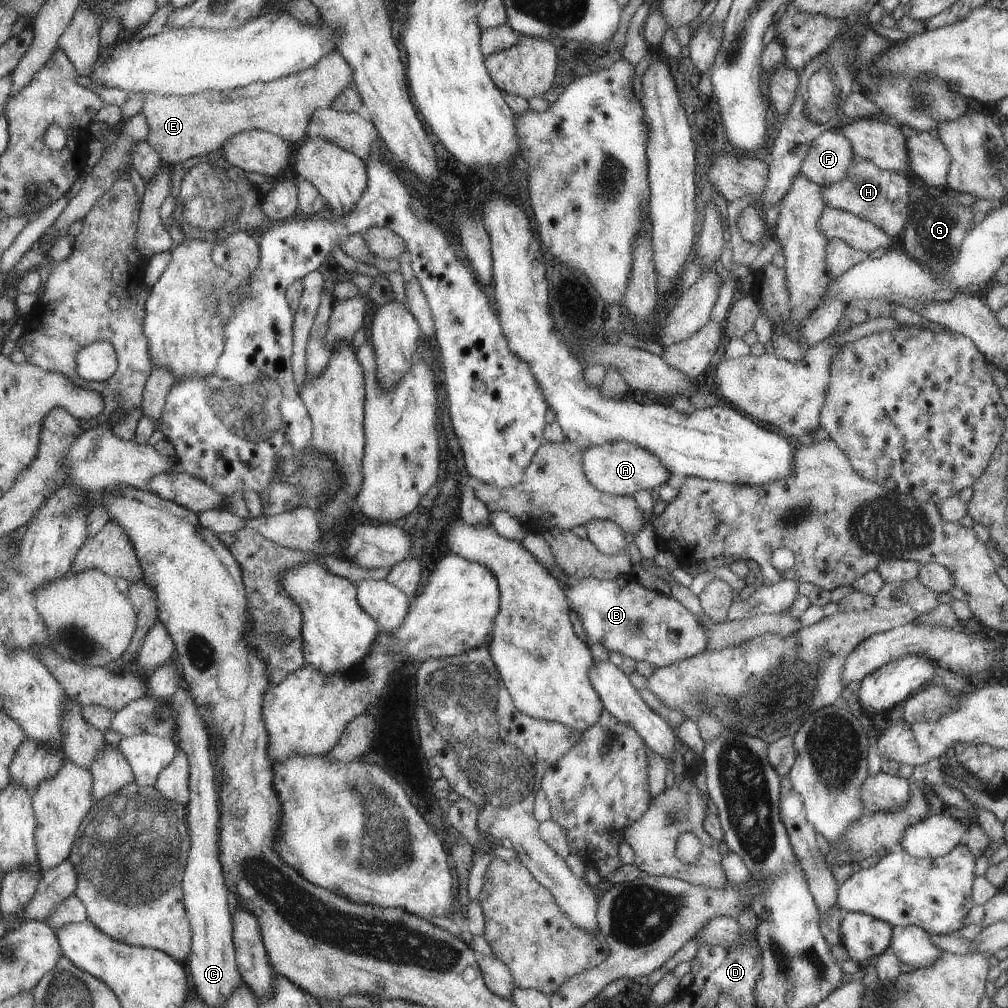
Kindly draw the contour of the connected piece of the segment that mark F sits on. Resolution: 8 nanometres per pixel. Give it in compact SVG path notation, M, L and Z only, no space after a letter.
M830 129L812 141L800 174L820 187L839 183L848 176L854 156L850 141Z

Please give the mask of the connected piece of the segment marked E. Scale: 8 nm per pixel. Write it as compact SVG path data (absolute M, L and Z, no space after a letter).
M338 51L329 52L313 67L265 83L250 83L225 91L200 91L193 95L159 95L143 92L143 106L139 113L144 117L149 134L146 143L159 156L162 164L173 166L190 157L207 155L221 149L229 138L249 129L268 131L297 145L304 138L312 114L318 109L327 109L346 87L352 86L353 70Z

